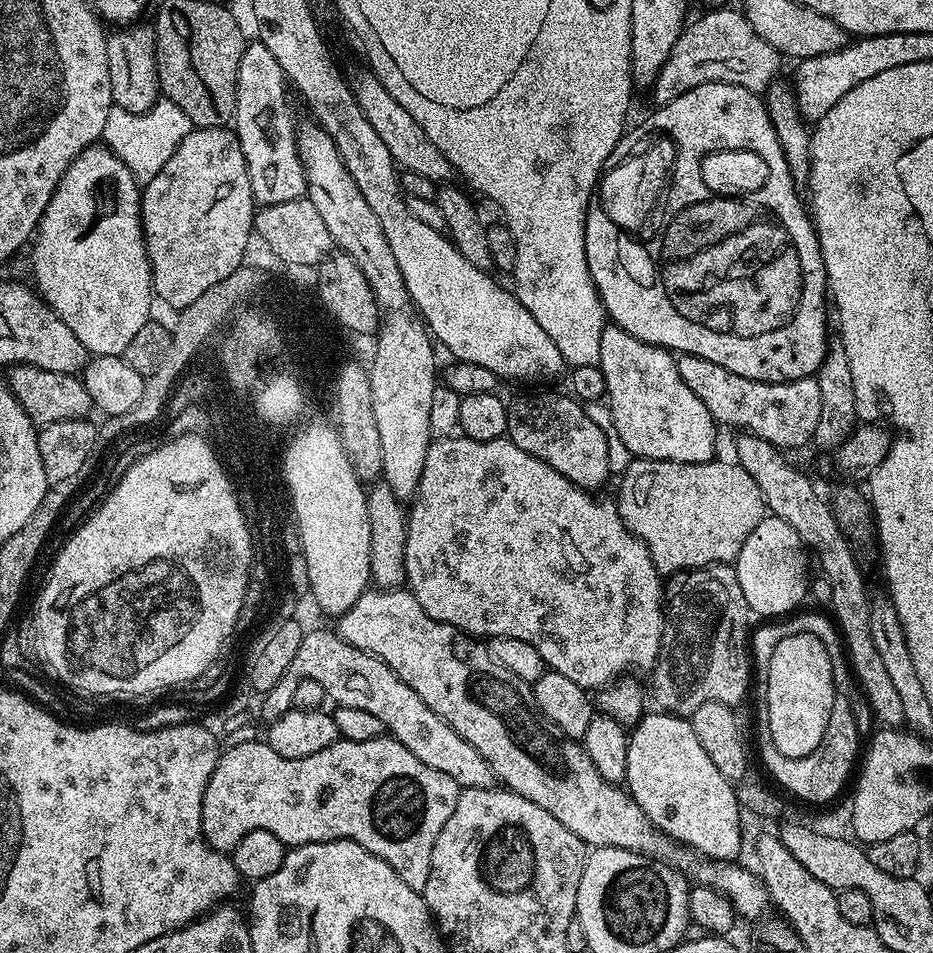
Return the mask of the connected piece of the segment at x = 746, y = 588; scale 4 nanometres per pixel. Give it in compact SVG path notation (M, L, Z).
M765 515L764 520L754 526L754 534L742 542L742 550L734 561L734 584L747 611L766 616L762 618L784 618L795 613L801 607L804 595L810 592L808 560L810 564L809 553L798 534L778 517Z

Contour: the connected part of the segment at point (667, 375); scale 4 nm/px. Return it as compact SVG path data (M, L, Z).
M606 326L600 339L598 366L604 375L606 405L612 411L612 428L621 446L633 452L633 457L679 464L704 464L717 455L717 425L706 406L702 406L702 402L698 402L698 398L694 398L694 394L690 394L687 386L680 381L673 353L665 348L655 348L652 344L643 344L641 340L627 336L621 328Z

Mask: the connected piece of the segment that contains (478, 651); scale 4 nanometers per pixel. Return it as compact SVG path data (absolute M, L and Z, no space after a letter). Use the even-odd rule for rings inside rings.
M411 591L363 592L358 602L354 602L354 606L350 606L350 610L346 610L338 618L338 624L340 624L338 635L341 639L358 651L367 652L369 656L381 660L403 684L414 690L414 694L418 694L418 698L431 712L444 720L457 735L478 752L488 764L493 777L499 783L501 780L504 783L501 785L507 791L517 792L522 798L534 802L534 806L542 806L546 814L554 814L554 818L558 818L558 822L562 822L562 826L566 826L570 834L577 836L581 844L592 848L625 848L630 852L636 852L649 862L675 869L693 885L704 885L727 897L737 917L765 915L763 912L764 904L766 908L766 893L755 871L743 872L736 862L718 863L706 858L701 859L697 853L677 844L660 829L654 827L623 787L610 785L601 779L577 741L557 738L545 727L541 717L529 707L526 700L524 705L519 690L511 688L516 686L494 671L493 662L483 643L473 642L465 633L456 631L448 624L440 624L437 620L432 620L418 606Z

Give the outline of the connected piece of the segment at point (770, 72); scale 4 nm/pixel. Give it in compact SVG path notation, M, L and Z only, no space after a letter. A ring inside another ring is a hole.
M720 8L685 27L670 58L666 58L666 66L660 68L650 95L657 100L657 105L663 106L707 84L729 84L738 90L760 94L777 79L780 63L780 53L754 34L737 9L735 12L732 8Z

